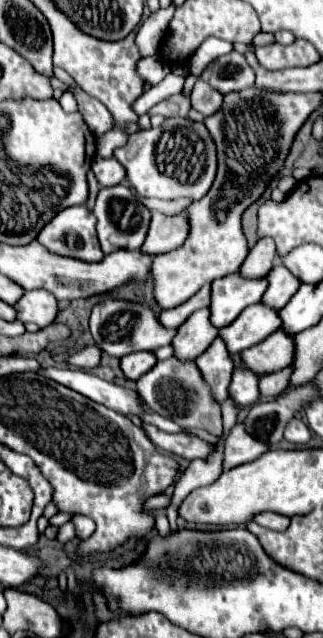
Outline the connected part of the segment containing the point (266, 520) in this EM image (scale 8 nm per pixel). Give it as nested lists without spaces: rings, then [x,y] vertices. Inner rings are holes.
[[[263,511],[263,513],[257,513],[253,517],[255,523],[267,527],[267,529],[275,529],[275,531],[285,531],[287,529],[287,523],[289,523],[289,517],[283,517],[279,513],[271,513],[271,511]]]

